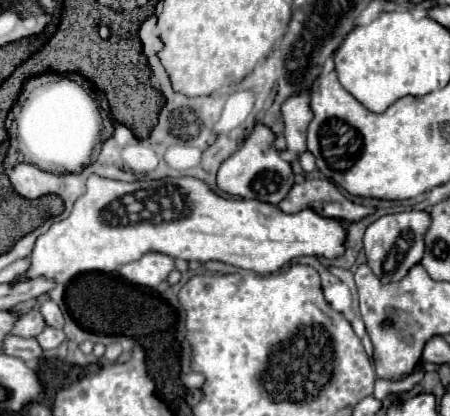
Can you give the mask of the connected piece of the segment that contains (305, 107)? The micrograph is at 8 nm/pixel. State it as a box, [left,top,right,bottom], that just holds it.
[282,94,312,154]

